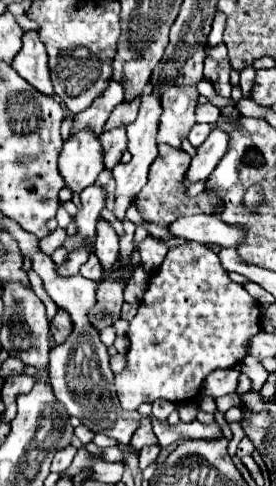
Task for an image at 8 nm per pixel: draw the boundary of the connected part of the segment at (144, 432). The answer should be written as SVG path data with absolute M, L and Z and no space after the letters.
M143 419L141 425L139 425L139 429L131 437L131 447L137 449L137 451L141 451L143 447L151 447L151 445L157 445L157 437L155 437L155 433L151 429L149 419Z

